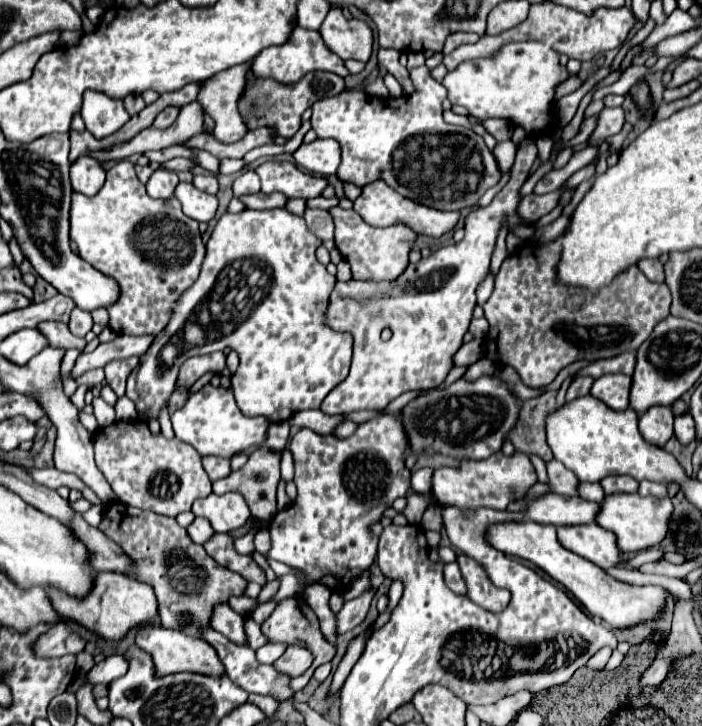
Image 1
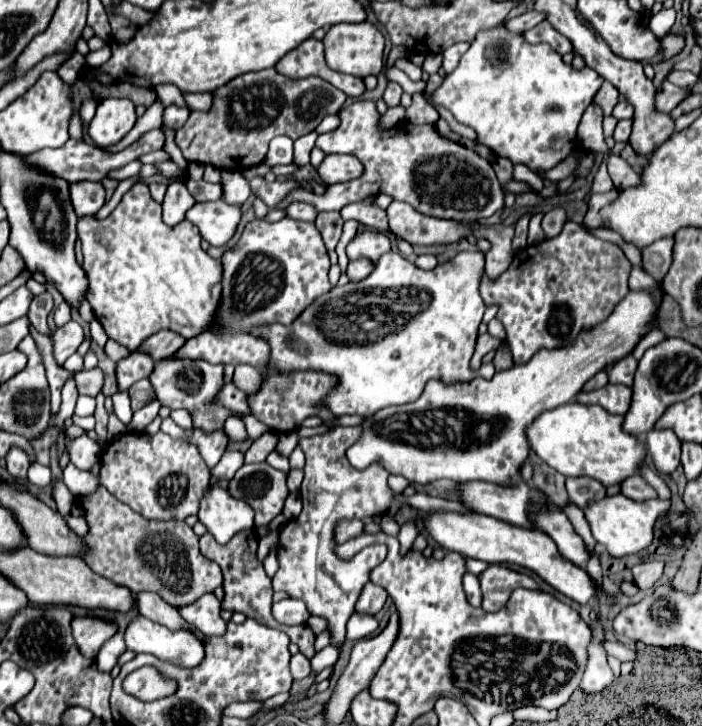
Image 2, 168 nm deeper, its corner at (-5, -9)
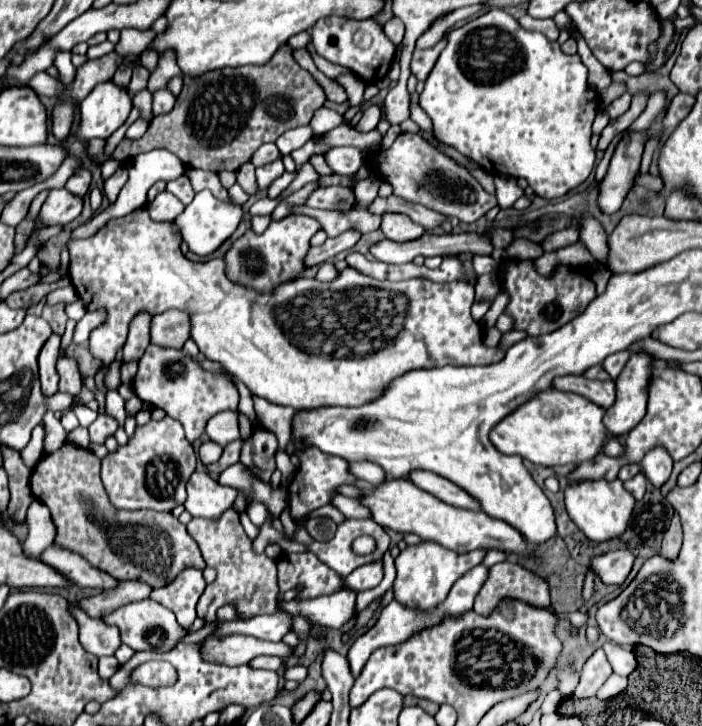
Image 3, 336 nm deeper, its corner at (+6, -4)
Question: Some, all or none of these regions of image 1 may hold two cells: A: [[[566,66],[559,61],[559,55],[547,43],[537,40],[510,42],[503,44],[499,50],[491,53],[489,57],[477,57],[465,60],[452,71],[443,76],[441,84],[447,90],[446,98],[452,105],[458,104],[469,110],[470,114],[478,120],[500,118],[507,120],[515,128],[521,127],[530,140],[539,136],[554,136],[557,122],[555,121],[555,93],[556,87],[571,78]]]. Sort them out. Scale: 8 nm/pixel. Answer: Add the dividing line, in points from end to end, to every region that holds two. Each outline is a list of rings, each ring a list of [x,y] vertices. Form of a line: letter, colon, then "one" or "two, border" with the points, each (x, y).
A: one

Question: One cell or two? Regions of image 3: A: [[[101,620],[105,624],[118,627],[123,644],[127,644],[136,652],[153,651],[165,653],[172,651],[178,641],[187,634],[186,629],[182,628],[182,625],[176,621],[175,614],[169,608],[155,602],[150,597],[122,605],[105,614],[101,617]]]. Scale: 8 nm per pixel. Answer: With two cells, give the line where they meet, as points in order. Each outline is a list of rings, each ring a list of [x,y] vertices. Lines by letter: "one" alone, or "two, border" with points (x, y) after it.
A: one

